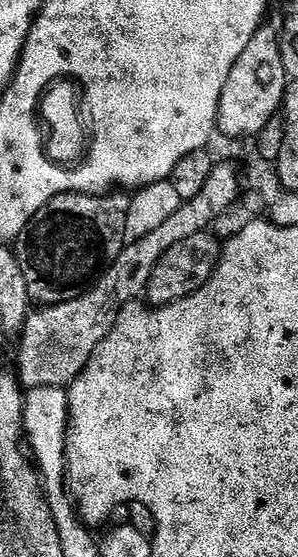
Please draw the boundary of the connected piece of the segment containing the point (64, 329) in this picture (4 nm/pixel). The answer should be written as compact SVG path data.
M114 261L84 295L68 303L48 305L31 312L17 338L17 380L26 389L69 386L82 374L98 344L110 334L123 307L137 302L145 291L143 285L122 285L122 261Z

